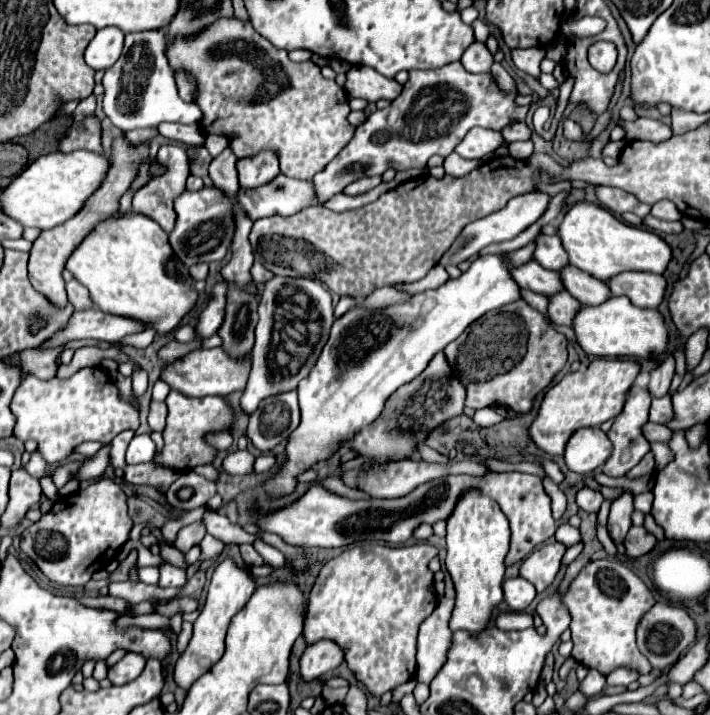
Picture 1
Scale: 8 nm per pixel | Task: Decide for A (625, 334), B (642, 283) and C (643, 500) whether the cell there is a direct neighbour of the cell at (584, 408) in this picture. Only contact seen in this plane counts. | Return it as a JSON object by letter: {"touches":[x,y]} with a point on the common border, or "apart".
{"A":{"touches":[615,358]},"B":"apart","C":"apart"}

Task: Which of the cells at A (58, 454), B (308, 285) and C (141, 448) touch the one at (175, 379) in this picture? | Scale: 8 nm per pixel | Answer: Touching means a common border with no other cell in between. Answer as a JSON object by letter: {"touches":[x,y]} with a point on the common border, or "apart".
{"A":"apart","B":{"touches":[248,374]},"C":"apart"}

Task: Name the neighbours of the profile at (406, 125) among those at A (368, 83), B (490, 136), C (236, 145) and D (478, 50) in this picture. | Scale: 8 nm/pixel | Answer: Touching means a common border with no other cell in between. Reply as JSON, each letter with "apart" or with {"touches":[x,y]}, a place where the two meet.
{"A":{"touches":[398,94]},"B":{"touches":[475,127]},"C":{"touches":[336,155]},"D":{"touches":[472,72]}}

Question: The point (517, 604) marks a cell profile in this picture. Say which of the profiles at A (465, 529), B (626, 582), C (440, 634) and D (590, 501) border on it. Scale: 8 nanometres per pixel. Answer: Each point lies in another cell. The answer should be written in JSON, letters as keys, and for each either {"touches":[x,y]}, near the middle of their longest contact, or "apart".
{"A":{"touches":[502,590]},"B":"apart","C":"apart","D":"apart"}

